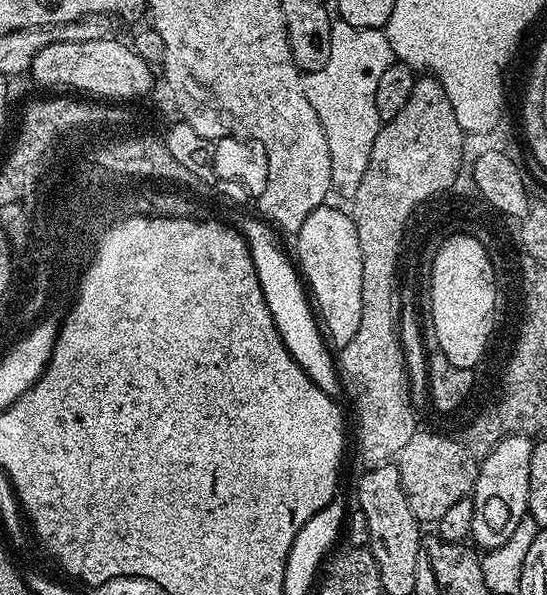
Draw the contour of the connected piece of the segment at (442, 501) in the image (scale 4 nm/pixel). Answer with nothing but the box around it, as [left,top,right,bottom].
[396,432,476,523]

